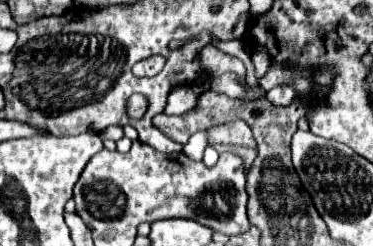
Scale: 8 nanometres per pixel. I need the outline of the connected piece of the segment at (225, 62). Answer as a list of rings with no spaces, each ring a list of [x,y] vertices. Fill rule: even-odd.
[[[206,45],[200,51],[200,65],[202,65],[202,69],[206,69],[208,75],[224,75],[224,73],[238,75],[238,83],[246,89],[246,83],[244,83],[246,69],[244,69],[244,63],[238,57],[226,55],[226,53],[218,51],[216,47]]]

